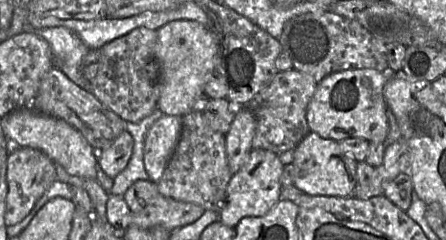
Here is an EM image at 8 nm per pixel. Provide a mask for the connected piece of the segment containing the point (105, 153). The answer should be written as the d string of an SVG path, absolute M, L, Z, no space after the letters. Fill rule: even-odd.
M123 131L108 148L97 150L97 160L106 175L114 178L128 165L134 149L132 135Z

